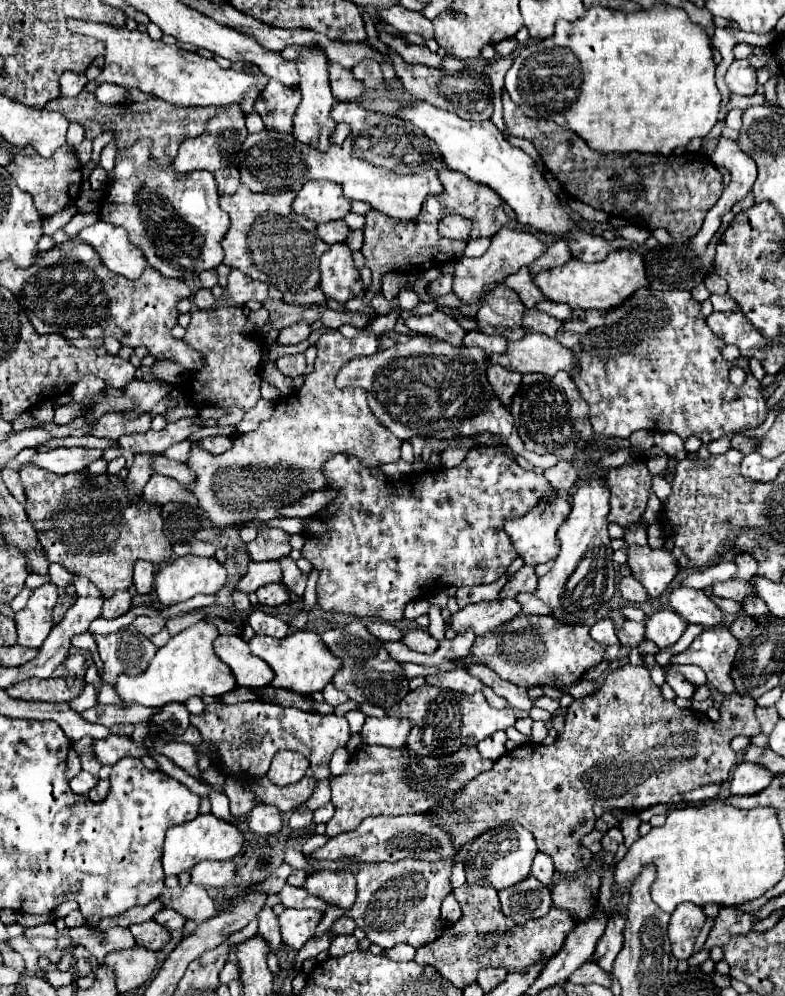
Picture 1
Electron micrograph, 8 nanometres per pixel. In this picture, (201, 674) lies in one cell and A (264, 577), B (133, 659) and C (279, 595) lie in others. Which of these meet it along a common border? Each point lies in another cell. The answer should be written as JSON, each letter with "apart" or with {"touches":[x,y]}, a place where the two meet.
{"A":"apart","B":{"touches":[139,673]},"C":"apart"}

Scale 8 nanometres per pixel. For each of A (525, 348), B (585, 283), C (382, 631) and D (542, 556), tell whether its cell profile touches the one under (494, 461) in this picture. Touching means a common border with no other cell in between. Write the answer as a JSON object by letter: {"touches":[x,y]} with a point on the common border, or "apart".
{"A":"apart","B":"apart","C":{"touches":[385,621]},"D":{"touches":[520,517]}}

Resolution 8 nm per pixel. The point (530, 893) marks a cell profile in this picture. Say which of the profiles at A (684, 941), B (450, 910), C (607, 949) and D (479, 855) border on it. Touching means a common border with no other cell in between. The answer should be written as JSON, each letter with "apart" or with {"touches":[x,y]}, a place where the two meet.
{"A":"apart","B":"apart","C":"apart","D":{"touches":[514,885]}}

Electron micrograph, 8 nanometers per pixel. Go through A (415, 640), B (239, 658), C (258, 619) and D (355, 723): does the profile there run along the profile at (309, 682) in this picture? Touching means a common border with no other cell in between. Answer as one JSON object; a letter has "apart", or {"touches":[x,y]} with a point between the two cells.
{"A":"apart","B":{"touches":[263,660]},"C":{"touches":[274,637]},"D":"apart"}

